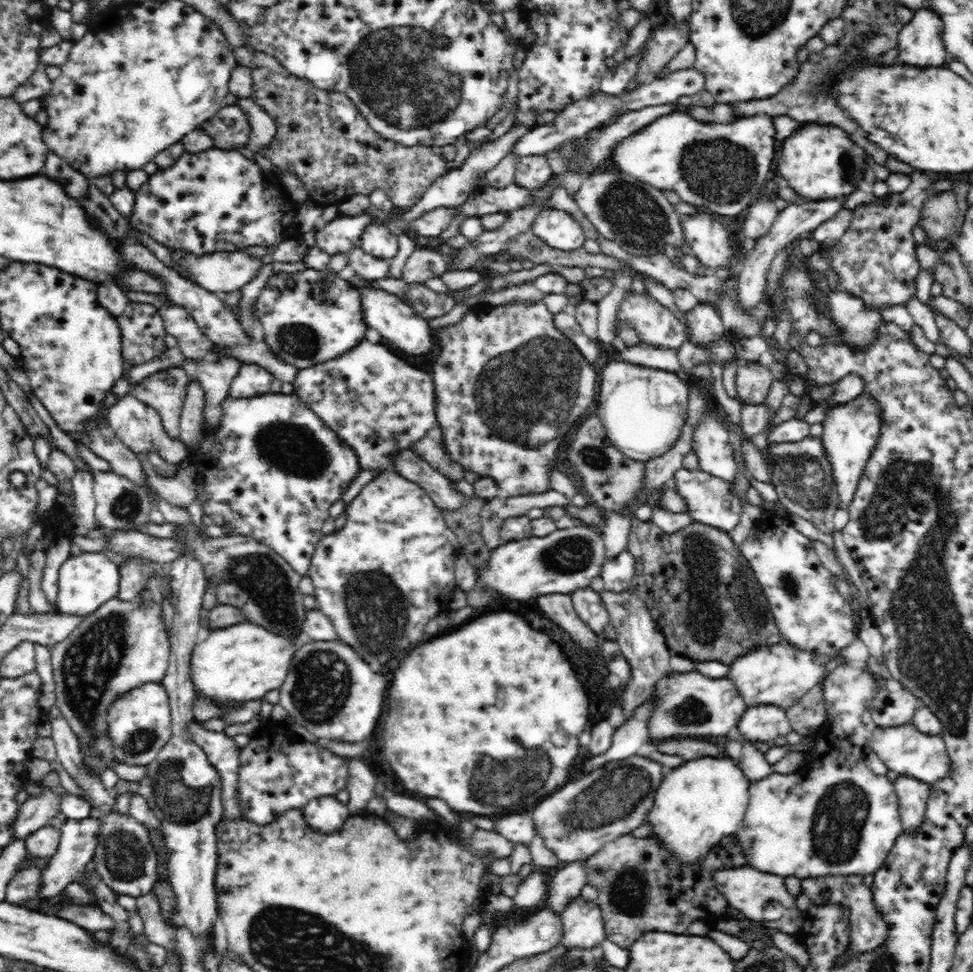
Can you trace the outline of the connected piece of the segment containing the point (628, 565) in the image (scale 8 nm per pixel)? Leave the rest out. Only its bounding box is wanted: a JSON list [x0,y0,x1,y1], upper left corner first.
[600,549,637,592]

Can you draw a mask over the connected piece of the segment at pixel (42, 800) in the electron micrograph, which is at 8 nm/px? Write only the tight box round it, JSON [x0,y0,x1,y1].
[9,787,60,837]

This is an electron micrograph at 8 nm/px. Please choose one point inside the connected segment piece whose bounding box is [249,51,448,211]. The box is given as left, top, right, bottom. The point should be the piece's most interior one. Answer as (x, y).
(321, 138)

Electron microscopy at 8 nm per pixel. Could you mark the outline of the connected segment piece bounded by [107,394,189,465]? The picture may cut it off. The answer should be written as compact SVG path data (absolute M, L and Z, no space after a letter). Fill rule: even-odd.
M130 394L117 398L117 402L108 409L107 420L116 436L136 455L140 453L148 455L154 452L160 455L166 463L178 465L189 455L189 450L181 439L172 438L166 433L160 416L150 406L143 404Z

